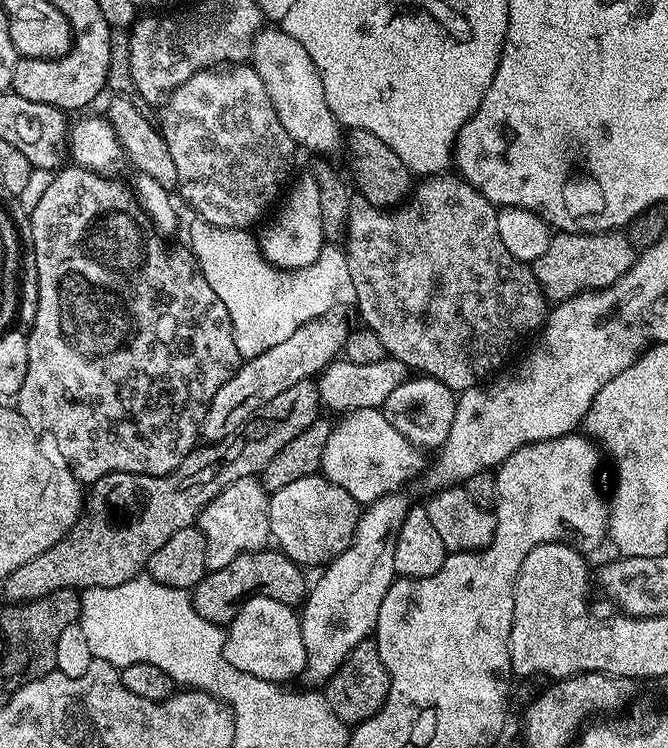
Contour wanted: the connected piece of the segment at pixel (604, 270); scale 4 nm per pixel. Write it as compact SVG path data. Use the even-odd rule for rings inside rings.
M623 231L610 232L565 232L552 237L552 244L546 254L534 261L536 279L539 280L545 297L559 302L576 296L579 292L595 292L598 288L608 288L635 262L638 252L628 241Z

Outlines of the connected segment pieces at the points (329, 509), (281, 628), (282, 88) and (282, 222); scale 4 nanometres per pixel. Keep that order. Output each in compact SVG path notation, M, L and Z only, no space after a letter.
M322 474L303 476L298 482L290 482L290 486L282 486L282 490L271 493L268 502L268 521L270 522L270 536L275 547L289 556L295 564L309 566L320 564L327 566L347 550L354 538L354 530L360 521L362 506L342 486L330 482Z
M269 596L247 597L231 624L227 625L224 653L230 666L254 674L254 678L288 682L291 676L299 677L306 669L306 654L297 609Z
M261 27L252 43L250 67L258 74L258 78L262 78L275 113L297 146L309 148L312 152L332 152L339 144L341 147L341 121L336 119L326 102L318 66L314 66L314 58L306 54L306 46L302 46L302 42L290 38L283 27Z
M315 175L304 176L288 192L284 205L272 216L272 221L260 232L258 251L269 264L277 268L305 268L310 262L318 258L318 254L326 247L324 231L322 230L322 206L320 205L320 191Z

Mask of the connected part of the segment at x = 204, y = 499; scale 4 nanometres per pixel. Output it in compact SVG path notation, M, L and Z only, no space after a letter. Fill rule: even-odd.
M315 379L299 380L290 390L278 394L278 398L270 398L257 412L253 412L239 428L233 430L229 436L215 442L205 443L203 446L193 448L190 455L182 461L177 468L165 476L147 476L146 474L130 474L129 472L111 472L102 478L91 481L92 497L87 497L86 508L76 520L75 526L65 534L50 550L43 552L41 556L30 558L30 562L22 562L18 570L14 570L9 576L3 577L4 600L19 602L21 600L37 600L54 590L74 588L113 588L122 582L130 582L135 576L141 575L147 569L148 560L169 540L178 534L178 530L193 527L197 523L200 511L202 511L215 496L230 482L238 482L238 478L256 476L263 472L266 462L286 446L298 434L306 430L321 415L320 390ZM116 496L122 496L126 500L135 500L142 504L140 510L128 521L121 525L111 522L112 514L109 509Z

